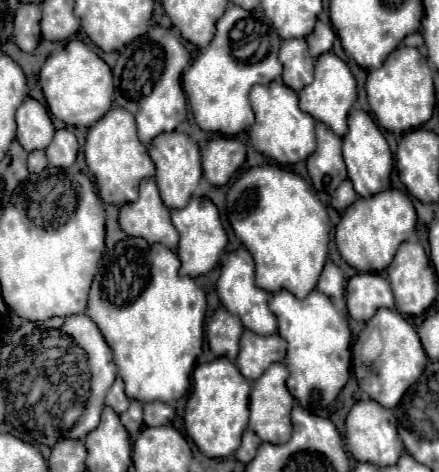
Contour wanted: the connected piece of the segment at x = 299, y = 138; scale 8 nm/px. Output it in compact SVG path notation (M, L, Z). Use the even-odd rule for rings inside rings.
M274 80L268 86L254 86L250 90L250 102L256 114L256 122L248 134L252 146L260 154L276 160L278 164L296 164L300 160L306 160L308 154L316 150L316 120L298 108L298 94L294 90L284 86L280 80Z

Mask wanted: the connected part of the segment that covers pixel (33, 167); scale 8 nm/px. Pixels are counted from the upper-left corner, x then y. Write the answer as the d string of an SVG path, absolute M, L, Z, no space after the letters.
M42 150L30 152L30 156L28 156L28 170L30 172L40 172L46 166L48 166L48 160L46 160L46 154Z

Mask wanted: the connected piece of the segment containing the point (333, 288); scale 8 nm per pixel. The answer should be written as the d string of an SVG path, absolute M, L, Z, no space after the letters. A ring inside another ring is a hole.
M326 262L316 288L330 300L340 300L344 296L344 282L346 282L344 272L334 262Z

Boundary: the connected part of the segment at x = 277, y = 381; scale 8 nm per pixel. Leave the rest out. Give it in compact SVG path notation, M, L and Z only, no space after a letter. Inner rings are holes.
M276 362L254 382L254 388L252 388L254 390L254 404L252 404L252 394L250 394L250 424L248 424L248 428L254 430L262 442L284 444L284 442L288 442L288 438L292 434L290 410L294 406L294 398L286 388L286 378L288 378L286 366Z

